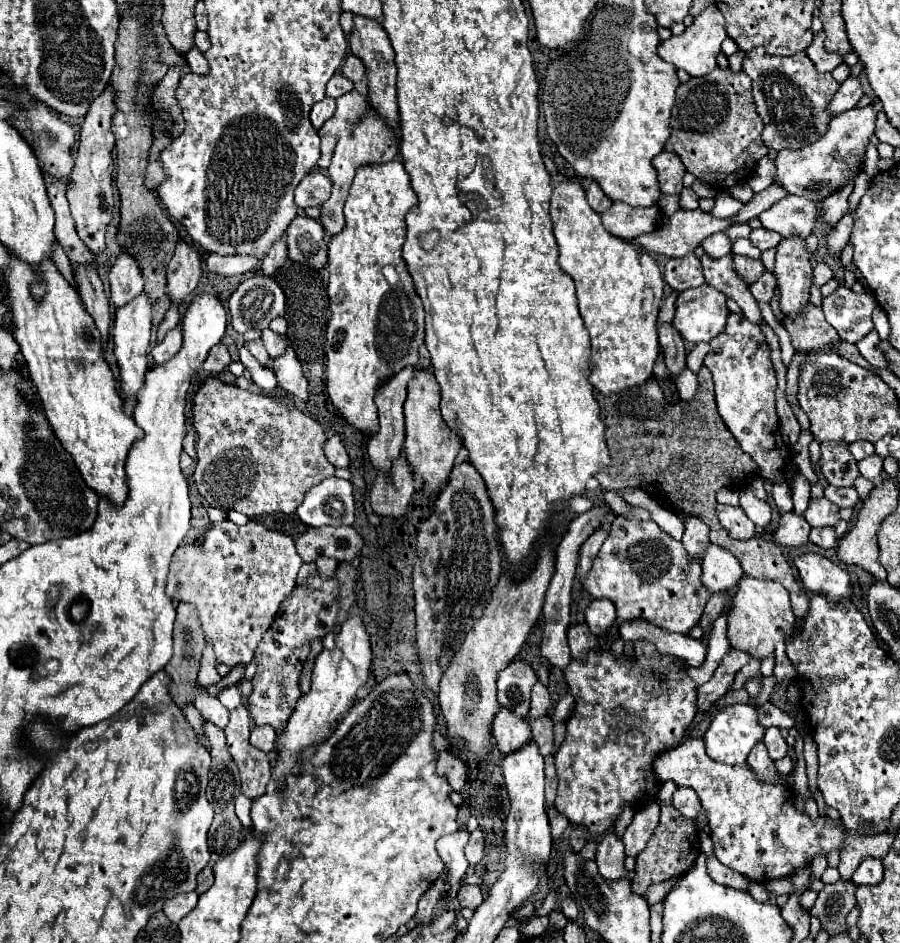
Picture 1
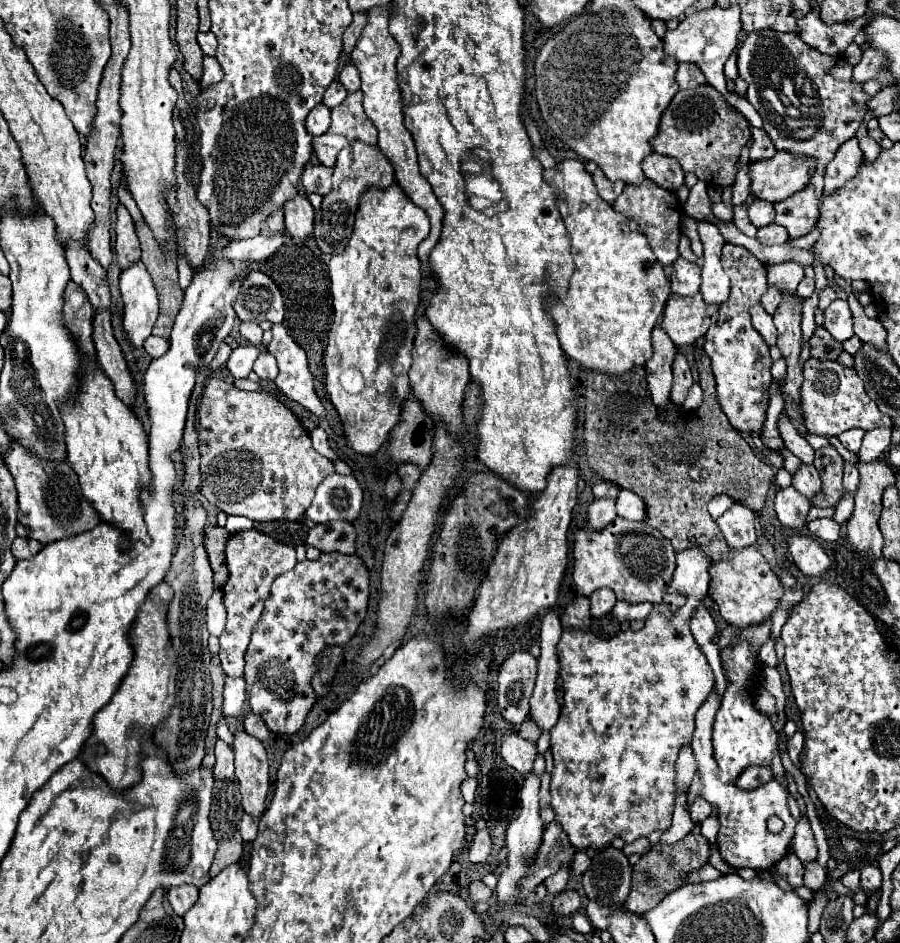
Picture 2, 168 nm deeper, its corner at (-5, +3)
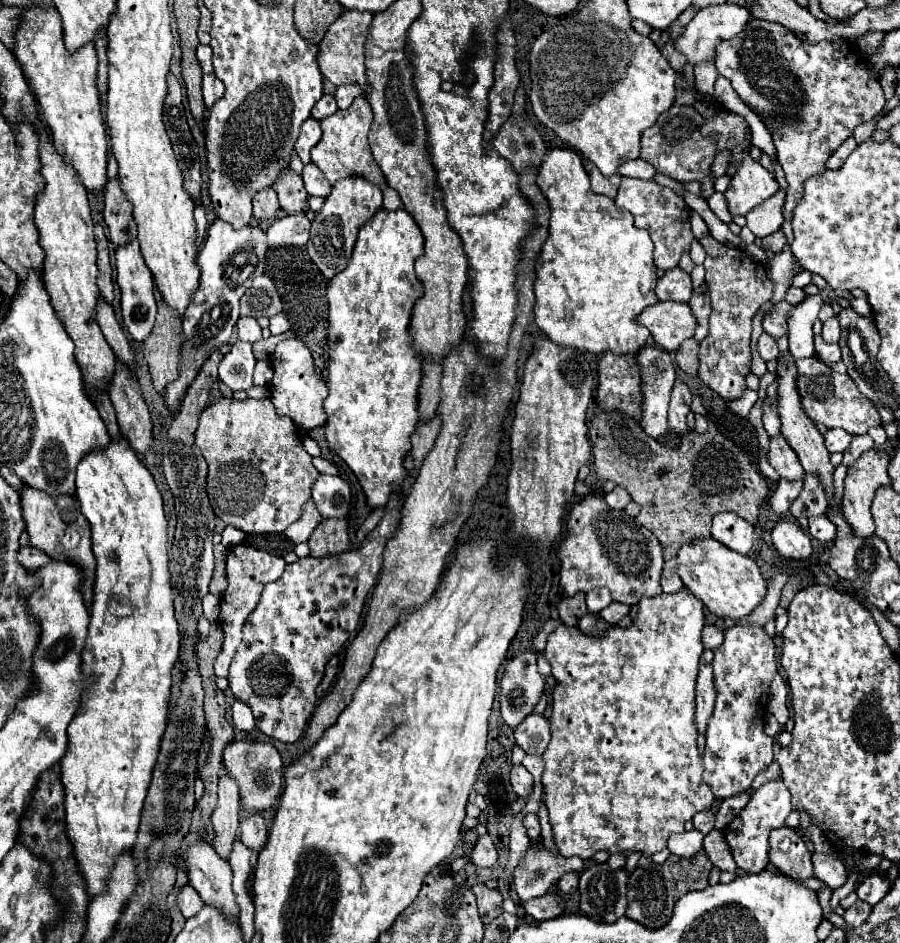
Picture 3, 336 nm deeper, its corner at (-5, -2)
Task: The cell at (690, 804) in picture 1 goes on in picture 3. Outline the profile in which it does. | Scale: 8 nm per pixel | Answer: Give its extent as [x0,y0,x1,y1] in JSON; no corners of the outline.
[693,809,715,835]

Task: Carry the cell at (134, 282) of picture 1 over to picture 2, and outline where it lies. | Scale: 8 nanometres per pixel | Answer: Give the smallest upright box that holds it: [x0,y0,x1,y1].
[115,204,141,270]

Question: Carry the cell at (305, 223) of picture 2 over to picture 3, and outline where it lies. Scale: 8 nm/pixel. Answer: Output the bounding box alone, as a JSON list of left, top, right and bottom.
[275,167,309,213]

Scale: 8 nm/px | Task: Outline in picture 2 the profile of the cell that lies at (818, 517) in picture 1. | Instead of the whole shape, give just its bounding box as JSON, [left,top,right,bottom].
[793,464,821,500]

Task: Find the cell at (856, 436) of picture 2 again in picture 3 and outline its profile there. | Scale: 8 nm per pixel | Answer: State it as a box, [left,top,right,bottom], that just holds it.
[823,429,851,453]

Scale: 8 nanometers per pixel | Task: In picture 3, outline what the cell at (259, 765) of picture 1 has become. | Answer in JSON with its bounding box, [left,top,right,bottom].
[239,813,267,853]

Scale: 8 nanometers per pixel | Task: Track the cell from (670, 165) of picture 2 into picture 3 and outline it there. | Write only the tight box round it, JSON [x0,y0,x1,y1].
[619,159,655,179]

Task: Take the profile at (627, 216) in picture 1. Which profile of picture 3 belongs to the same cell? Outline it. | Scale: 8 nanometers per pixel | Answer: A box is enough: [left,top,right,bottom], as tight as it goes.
[615,177,695,271]

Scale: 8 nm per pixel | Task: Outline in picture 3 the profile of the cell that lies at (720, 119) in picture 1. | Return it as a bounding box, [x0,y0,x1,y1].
[641,105,715,181]

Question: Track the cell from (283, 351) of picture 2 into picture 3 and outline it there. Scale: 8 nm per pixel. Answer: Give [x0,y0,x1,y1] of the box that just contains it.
[269,337,327,429]

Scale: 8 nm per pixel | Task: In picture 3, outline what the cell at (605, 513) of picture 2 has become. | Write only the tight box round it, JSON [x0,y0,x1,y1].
[605,485,631,509]

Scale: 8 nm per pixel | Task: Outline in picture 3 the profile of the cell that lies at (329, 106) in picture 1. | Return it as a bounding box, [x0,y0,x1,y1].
[295,119,321,163]

